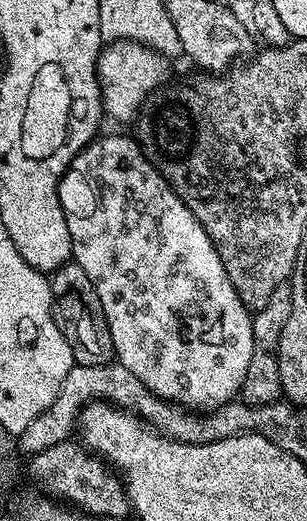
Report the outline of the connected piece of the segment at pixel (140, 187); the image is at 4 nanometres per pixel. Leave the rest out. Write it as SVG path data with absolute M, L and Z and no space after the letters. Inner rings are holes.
M96 135L90 144L85 145L80 152L71 159L71 165L59 179L59 201L61 210L65 214L65 226L69 226L71 239L71 255L74 263L85 270L89 282L97 290L97 298L101 302L101 312L105 314L105 322L109 326L109 336L113 338L115 347L114 359L125 370L129 370L136 378L141 378L153 394L170 400L172 404L182 404L192 410L210 410L228 404L236 399L243 391L245 370L249 370L249 358L253 358L253 319L252 313L241 302L237 290L233 290L233 282L229 282L229 274L225 274L225 266L221 266L221 258L201 222L193 218L189 206L181 202L181 198L169 186L167 179L156 170L147 160L138 139L131 136L103 136Z

